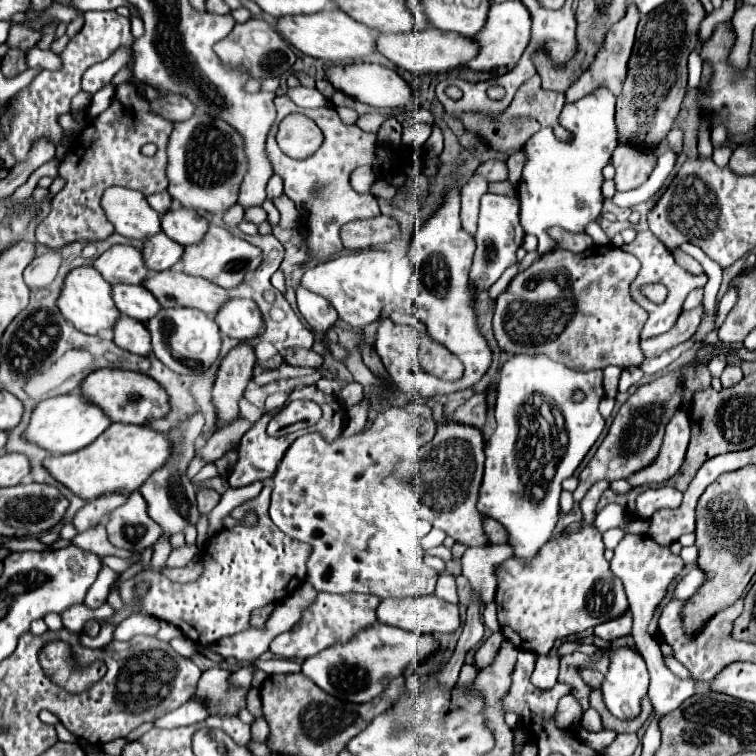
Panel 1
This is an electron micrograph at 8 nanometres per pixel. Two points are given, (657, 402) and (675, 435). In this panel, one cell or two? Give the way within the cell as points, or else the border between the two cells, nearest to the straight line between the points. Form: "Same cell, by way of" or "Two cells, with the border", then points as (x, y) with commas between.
Two cells, with the border (627, 479), (637, 474), (640, 470), (646, 469), (658, 457), (666, 433), (667, 423), (674, 417), (675, 411), (678, 411), (679, 407), (684, 406)

